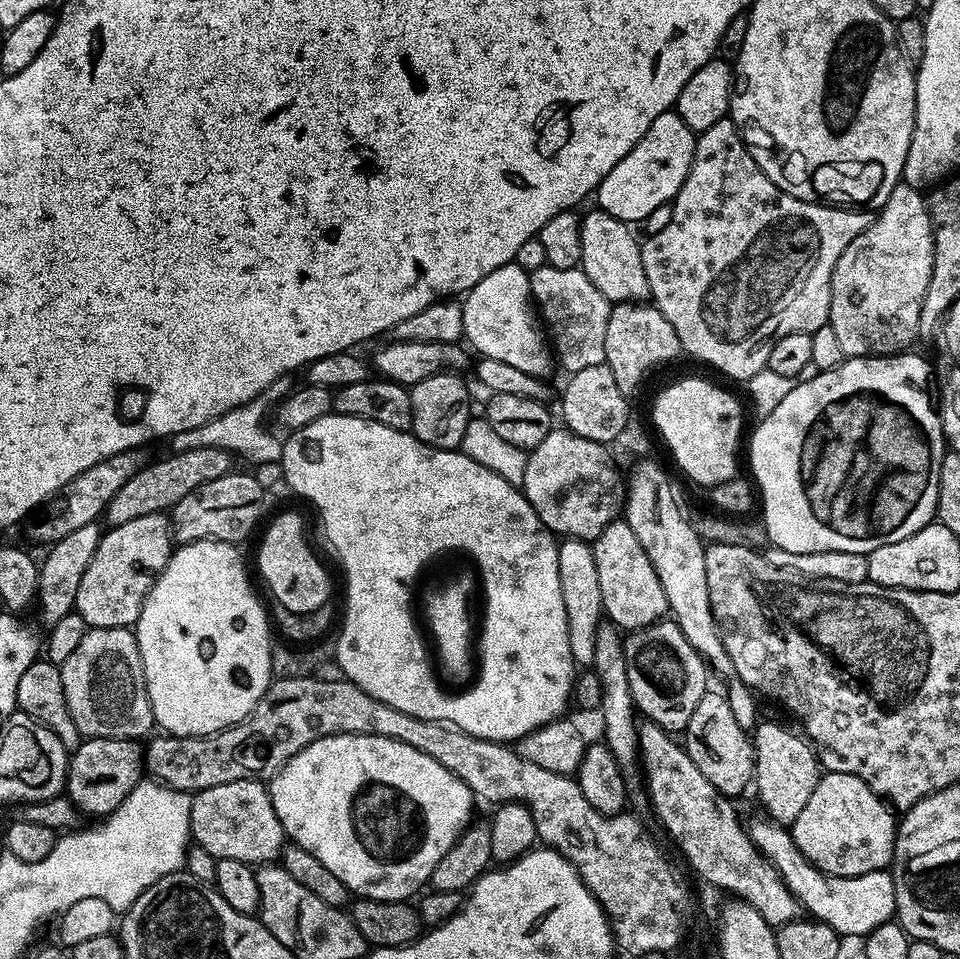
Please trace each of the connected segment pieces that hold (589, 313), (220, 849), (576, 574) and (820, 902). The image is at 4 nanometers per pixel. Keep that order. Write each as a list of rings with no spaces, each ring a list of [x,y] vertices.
[[[549,264],[542,265],[530,274],[532,299],[550,337],[550,347],[555,359],[571,374],[586,370],[586,366],[598,366],[606,358],[606,322],[610,318],[612,304],[586,278],[579,267],[558,270]]]
[[[258,780],[222,782],[222,786],[210,786],[206,790],[195,793],[192,796],[190,826],[192,827],[191,839],[194,844],[208,851],[217,860],[234,858],[238,862],[246,862],[253,866],[263,866],[273,863],[286,847],[284,827],[282,822],[278,822],[274,802],[270,798],[267,787]]]
[[[564,538],[559,541],[559,545],[558,578],[562,582],[562,602],[566,602],[572,663],[576,666],[590,666],[594,662],[594,638],[604,616],[602,585],[598,583],[598,566],[594,566],[594,554],[589,541]]]
[[[767,818],[747,825],[748,837],[754,846],[778,870],[801,909],[809,917],[822,921],[839,932],[841,937],[867,937],[878,926],[889,923],[896,915],[896,891],[891,871],[871,872],[857,876],[827,876],[823,870],[814,867],[798,850],[791,831],[783,824],[776,824]]]

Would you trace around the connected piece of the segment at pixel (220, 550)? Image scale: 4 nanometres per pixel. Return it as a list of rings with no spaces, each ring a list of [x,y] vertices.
[[[195,540],[189,544],[179,545],[166,562],[164,569],[160,571],[159,576],[156,577],[155,582],[152,583],[152,589],[148,591],[148,596],[144,599],[140,617],[136,619],[134,631],[144,667],[152,719],[159,727],[161,724],[164,727],[161,729],[169,736],[211,736],[222,731],[223,728],[231,728],[234,724],[244,723],[245,718],[252,713],[254,706],[266,694],[269,684],[274,679],[272,675],[274,632],[270,627],[270,616],[266,608],[260,605],[259,598],[252,593],[252,584],[248,581],[248,572],[244,569],[244,560],[240,557],[240,550],[237,545],[227,544],[221,540]]]

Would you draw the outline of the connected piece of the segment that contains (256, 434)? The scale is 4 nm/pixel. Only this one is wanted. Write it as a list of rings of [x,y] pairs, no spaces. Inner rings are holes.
[[[291,379],[275,380],[262,394],[258,394],[250,402],[242,406],[234,406],[234,410],[226,410],[226,414],[218,414],[210,418],[210,422],[202,422],[202,426],[194,426],[194,430],[182,430],[177,436],[171,437],[170,446],[172,452],[182,450],[198,450],[202,446],[210,446],[214,450],[222,450],[233,457],[241,456],[252,464],[276,464],[279,465],[284,458],[284,440],[276,437],[274,433],[264,429],[264,419],[269,419],[275,405],[279,404],[294,384]]]

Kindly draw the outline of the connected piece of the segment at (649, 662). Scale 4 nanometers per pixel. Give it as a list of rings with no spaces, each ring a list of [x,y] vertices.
[[[665,618],[655,624],[629,631],[623,637],[626,678],[630,678],[630,694],[639,715],[659,728],[680,734],[690,722],[698,702],[709,691],[710,669],[694,646],[686,642],[676,621]]]

